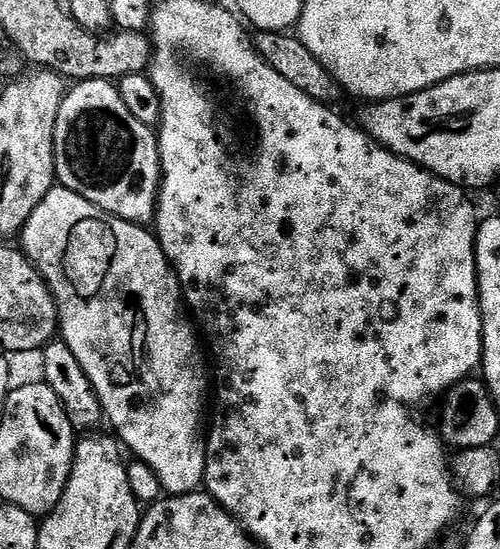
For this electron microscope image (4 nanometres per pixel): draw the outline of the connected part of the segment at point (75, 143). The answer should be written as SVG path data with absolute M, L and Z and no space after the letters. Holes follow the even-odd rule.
M89 78L89 79L87 79L87 80L83 80L83 81L82 81L82 82L81 82L81 83L78 83L78 84L75 84L75 85L74 85L74 86L73 86L73 87L72 87L72 88L71 88L71 89L70 89L70 90L69 90L69 91L68 91L68 92L67 92L67 93L66 93L66 94L65 94L65 95L64 95L64 96L63 96L63 97L62 97L62 98L61 98L61 100L60 100L60 105L59 105L59 107L57 107L57 108L56 108L56 110L55 110L55 111L54 111L54 112L53 112L53 116L52 116L52 124L51 124L51 127L50 127L50 147L51 147L51 150L52 150L52 154L53 154L53 174L54 174L54 175L55 175L55 178L56 178L56 179L57 179L57 182L58 182L58 183L59 183L59 186L60 186L60 187L61 187L61 188L64 188L64 189L68 189L68 190L72 190L72 191L74 191L74 192L75 192L75 193L76 193L76 194L78 194L78 195L79 195L79 196L80 196L80 198L81 198L81 200L85 200L85 201L87 201L87 202L88 202L88 204L89 204L89 205L91 205L91 206L93 206L93 207L95 207L95 208L96 208L96 209L97 209L97 210L99 210L99 212L100 212L100 213L101 213L101 214L104 214L104 215L107 215L107 216L108 216L108 217L109 217L109 218L112 218L112 217L121 217L121 219L122 219L122 220L124 220L124 221L148 221L148 222L151 222L151 221L152 221L152 220L153 220L153 217L154 217L154 214L155 214L155 212L156 212L156 203L157 203L157 200L158 200L158 194L159 194L159 192L160 192L160 190L161 190L161 188L162 188L162 166L161 166L161 164L160 164L160 154L159 154L159 152L157 152L157 150L156 150L156 149L155 149L155 148L153 148L153 146L152 146L152 149L151 149L151 147L150 147L150 146L148 146L148 145L136 145L136 146L134 146L134 147L133 147L133 149L132 149L132 154L130 154L130 155L129 155L129 156L128 156L128 155L124 155L124 156L122 156L122 157L121 157L121 158L120 158L120 159L119 159L119 157L120 157L120 155L119 155L119 153L118 153L118 147L119 147L119 145L120 145L120 141L119 141L119 137L120 137L120 131L119 131L119 129L118 129L118 127L117 127L117 125L116 125L116 123L115 123L115 121L114 121L114 120L113 120L113 119L112 119L112 118L110 118L110 117L104 117L104 115L103 115L103 113L102 113L102 112L100 112L100 111L98 111L98 112L96 112L96 111L97 111L97 110L98 110L98 109L112 109L112 108L114 108L114 107L115 107L115 105L117 105L117 106L119 106L119 105L120 105L120 104L121 104L121 99L120 99L120 91L119 91L119 88L117 88L117 86L116 86L116 85L115 85L115 84L112 84L112 83L109 83L109 82L108 82L108 81L107 81L107 80L102 80L102 79L94 79L94 78ZM94 112L96 112L96 113L95 113L95 115L94 115L94 124L93 124L93 123L92 123L92 122L91 122L91 121L90 121L90 120L88 120L88 119L83 119L83 117L84 117L84 116L86 116L86 115L87 115L87 113L94 113Z

